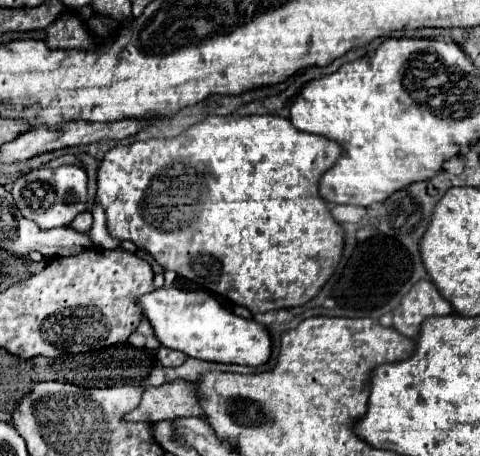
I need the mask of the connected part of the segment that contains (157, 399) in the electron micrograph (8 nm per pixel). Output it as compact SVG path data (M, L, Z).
M174 381L160 387L148 385L142 395L140 407L136 407L136 411L130 411L124 419L158 423L178 417L204 417L204 411L200 407L200 395L194 383Z

